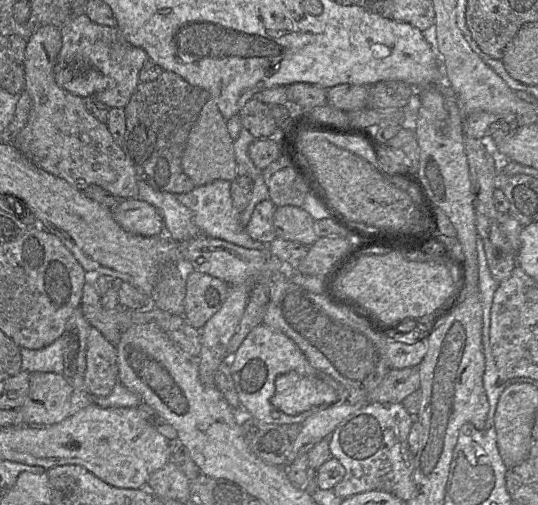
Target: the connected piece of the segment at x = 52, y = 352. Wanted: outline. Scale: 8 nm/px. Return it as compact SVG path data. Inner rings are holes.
M62 336L42 349L20 348L20 353L22 371L28 373L38 371L63 374L64 346Z

